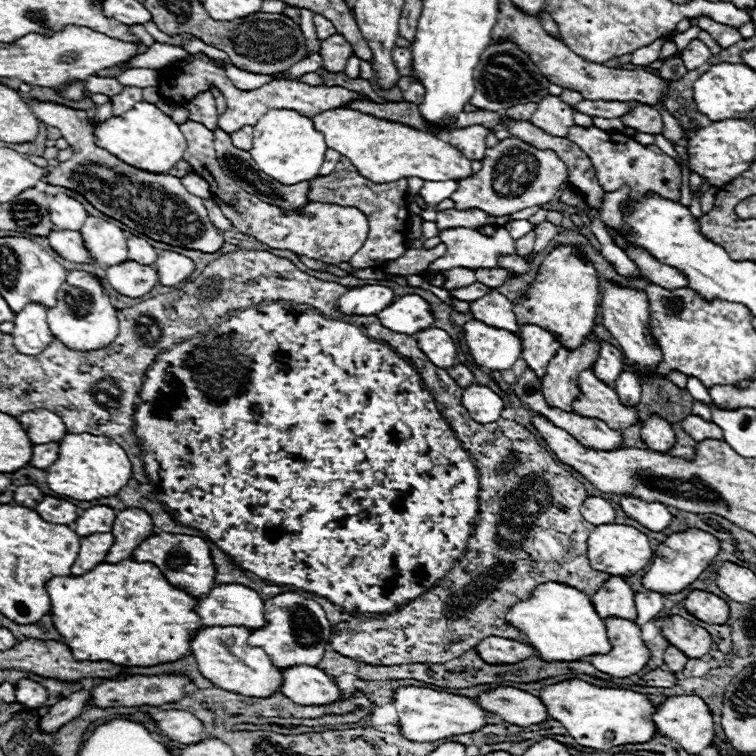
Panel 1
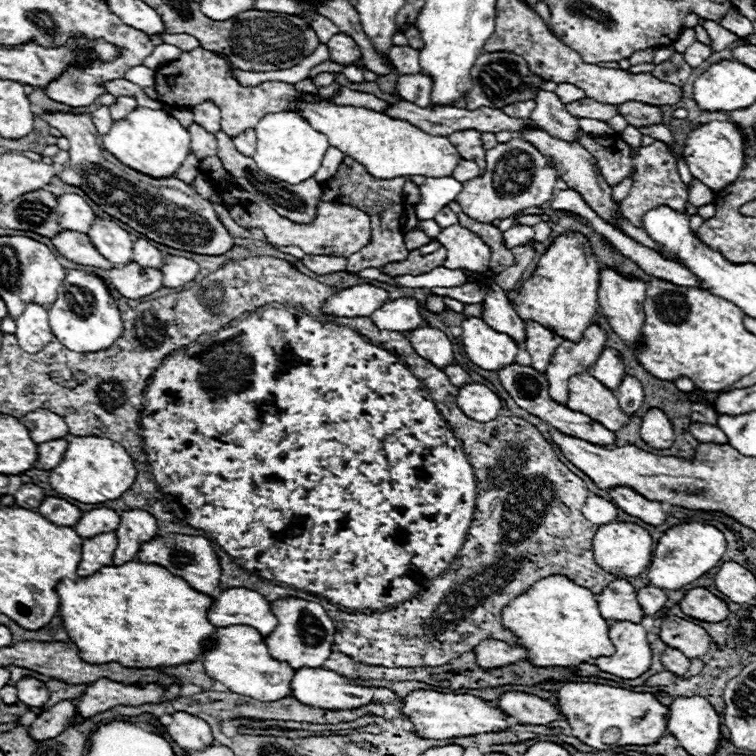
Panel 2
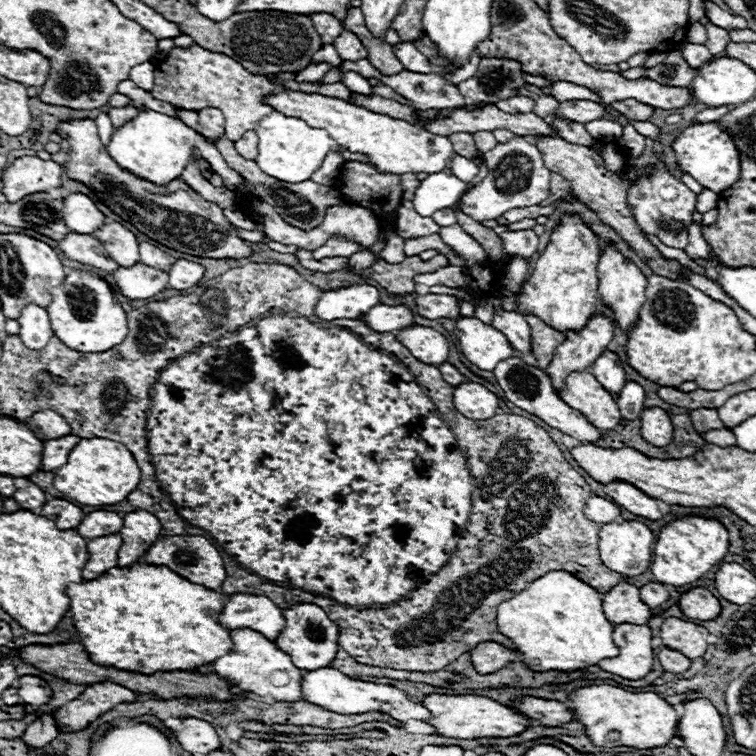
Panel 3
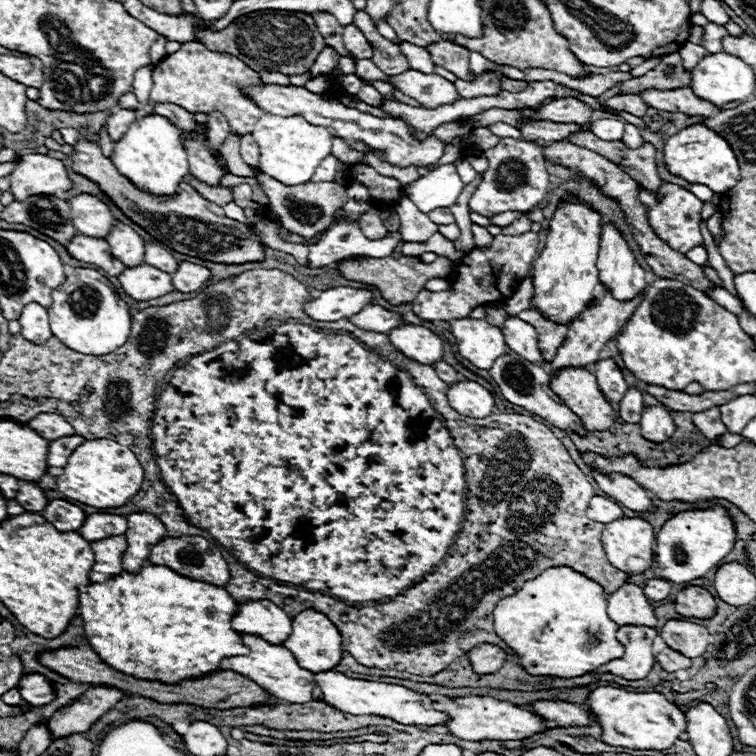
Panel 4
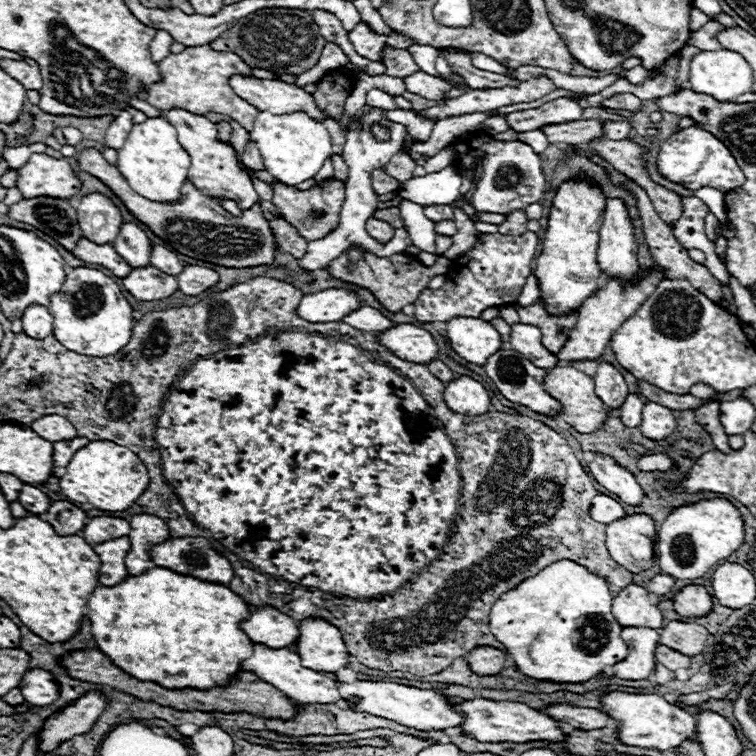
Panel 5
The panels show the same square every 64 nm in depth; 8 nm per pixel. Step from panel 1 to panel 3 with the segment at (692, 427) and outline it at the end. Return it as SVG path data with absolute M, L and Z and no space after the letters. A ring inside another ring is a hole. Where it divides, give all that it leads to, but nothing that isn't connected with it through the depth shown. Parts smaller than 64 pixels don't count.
M722 428L722 430L708 430L708 432L700 434L700 436L702 436L706 442L712 442L712 444L722 446L722 448L726 448L726 446L734 446L734 444L736 444L734 434L732 434L730 430L726 430L726 428Z

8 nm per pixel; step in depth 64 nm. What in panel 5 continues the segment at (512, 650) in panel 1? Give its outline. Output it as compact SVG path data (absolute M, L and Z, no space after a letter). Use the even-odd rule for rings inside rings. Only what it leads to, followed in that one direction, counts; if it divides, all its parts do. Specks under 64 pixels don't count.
M478 646L476 650L470 650L464 658L468 658L468 664L474 670L474 674L494 676L504 668L508 654L492 646Z

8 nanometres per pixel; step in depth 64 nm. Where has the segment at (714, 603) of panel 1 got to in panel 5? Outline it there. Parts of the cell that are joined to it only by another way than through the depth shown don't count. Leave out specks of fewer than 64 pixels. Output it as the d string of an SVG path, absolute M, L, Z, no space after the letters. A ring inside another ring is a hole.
M686 586L674 596L674 610L680 616L708 616L712 612L712 596L706 592L704 586Z

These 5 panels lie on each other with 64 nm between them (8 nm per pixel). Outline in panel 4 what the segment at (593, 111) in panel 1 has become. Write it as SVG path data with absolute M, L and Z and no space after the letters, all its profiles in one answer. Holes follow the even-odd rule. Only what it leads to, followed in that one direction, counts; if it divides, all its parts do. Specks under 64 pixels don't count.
M560 98L560 100L550 102L542 110L536 110L536 116L542 118L542 120L562 122L562 124L572 124L572 122L576 122L576 124L588 124L592 110L594 108L590 108L582 100Z

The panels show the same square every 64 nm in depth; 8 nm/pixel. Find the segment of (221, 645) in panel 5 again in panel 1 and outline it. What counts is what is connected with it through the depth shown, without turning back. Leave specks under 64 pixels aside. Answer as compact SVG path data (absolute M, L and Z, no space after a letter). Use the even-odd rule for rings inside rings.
M128 560L120 562L120 566L102 562L82 576L56 576L48 580L46 590L50 596L52 624L76 660L104 660L118 666L156 666L174 662L190 654L188 642L192 634L204 626L192 612L196 598L168 584L158 566L148 562Z

